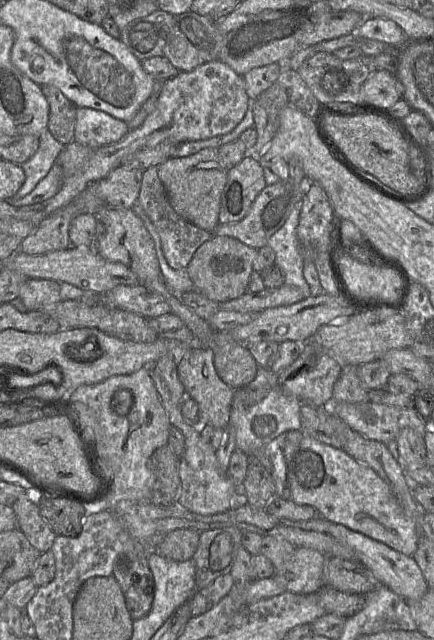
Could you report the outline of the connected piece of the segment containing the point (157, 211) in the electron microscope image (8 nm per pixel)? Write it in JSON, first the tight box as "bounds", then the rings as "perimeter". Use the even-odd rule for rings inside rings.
{"bounds":[138,167,214,270],"perimeter":[[[149,167],[143,171],[138,201],[159,234],[162,252],[169,266],[177,270],[187,269],[196,250],[214,234],[193,225],[175,212],[158,176],[158,167]]]}

